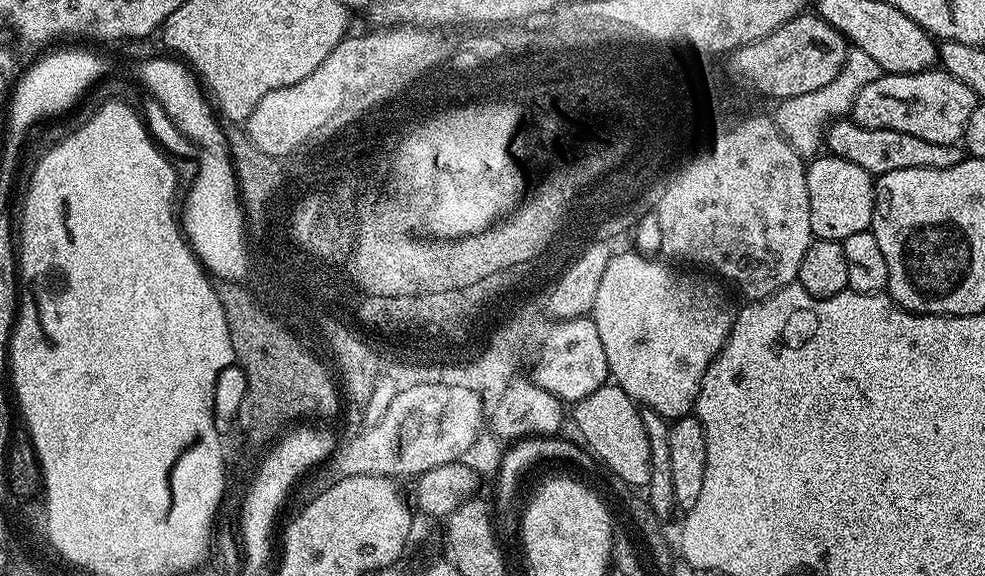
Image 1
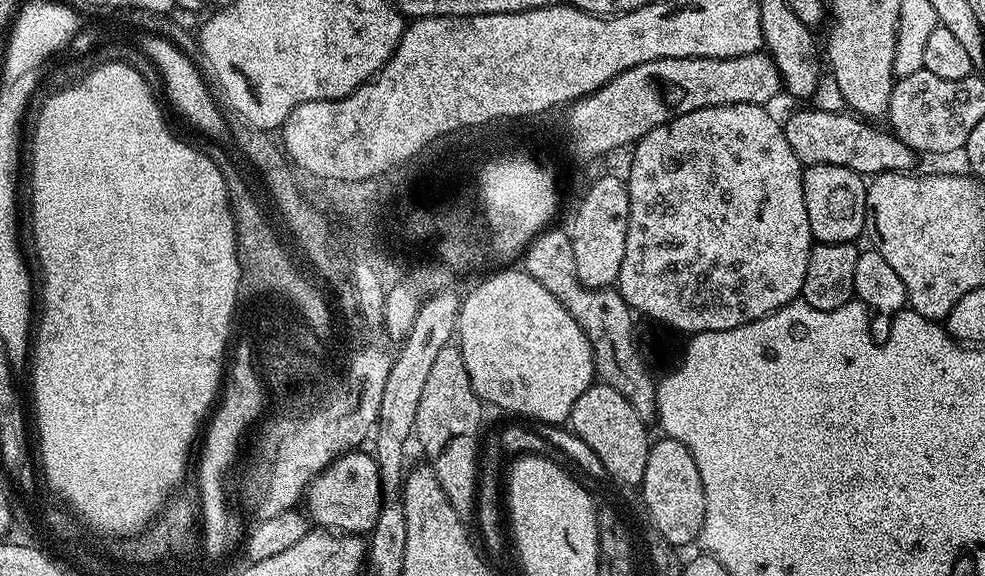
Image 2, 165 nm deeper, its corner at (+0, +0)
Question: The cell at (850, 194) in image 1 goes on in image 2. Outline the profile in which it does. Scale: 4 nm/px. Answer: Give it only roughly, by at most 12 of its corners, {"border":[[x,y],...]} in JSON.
{"border":[[809,164],[802,198],[818,244],[866,232],[868,184],[846,166]]}

